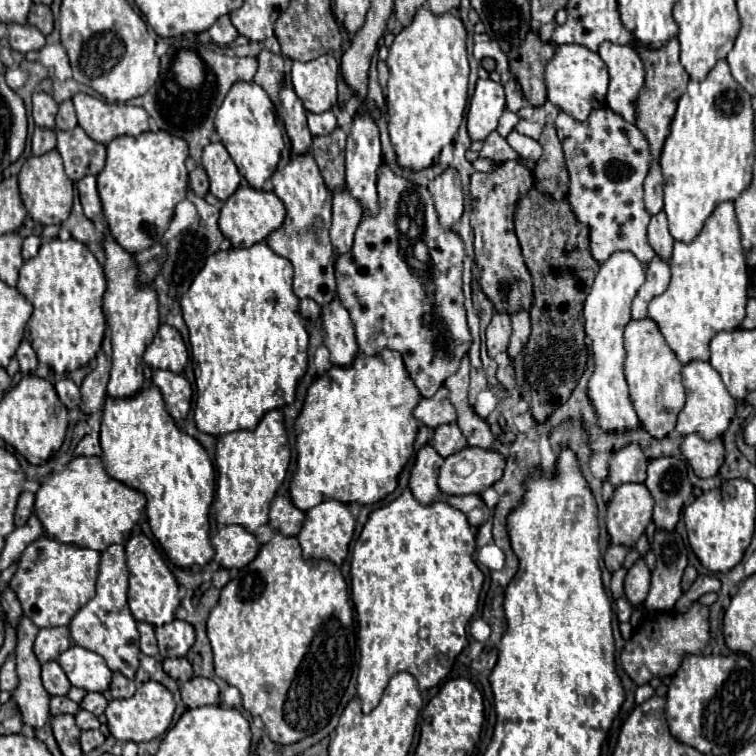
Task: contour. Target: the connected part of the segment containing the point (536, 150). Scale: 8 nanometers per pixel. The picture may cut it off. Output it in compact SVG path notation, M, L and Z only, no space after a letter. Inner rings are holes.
M511 131L511 133L507 135L507 143L509 143L521 157L531 157L533 161L537 161L537 159L541 157L541 147L539 147L539 143L537 143L535 139L531 139L531 137L525 137L525 135L517 133L517 131Z

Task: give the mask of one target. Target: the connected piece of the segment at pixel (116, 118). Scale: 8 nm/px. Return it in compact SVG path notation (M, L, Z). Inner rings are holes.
M85 93L73 97L77 121L97 143L111 143L119 135L139 135L149 129L149 115L143 107L109 103Z

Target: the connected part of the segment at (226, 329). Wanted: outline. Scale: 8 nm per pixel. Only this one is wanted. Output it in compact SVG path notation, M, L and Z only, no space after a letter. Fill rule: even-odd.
M261 241L253 247L231 247L207 259L189 291L181 297L183 319L189 327L191 361L196 384L195 425L209 435L255 429L259 419L281 405L291 405L299 379L307 369L309 335L299 315L299 297L291 287L293 265Z

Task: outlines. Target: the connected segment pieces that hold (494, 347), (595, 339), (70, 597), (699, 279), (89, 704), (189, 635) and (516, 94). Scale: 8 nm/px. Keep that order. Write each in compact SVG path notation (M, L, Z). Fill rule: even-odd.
M495 313L487 327L487 351L489 357L495 357L501 351L507 351L511 337L511 319L507 313Z
M615 251L605 263L601 263L591 293L585 301L585 331L591 341L595 371L589 379L589 399L593 401L599 425L605 431L625 431L639 427L639 417L629 399L629 389L623 373L625 347L623 331L631 321L631 301L645 281L645 267L631 251Z
M39 537L19 559L17 573L13 575L9 587L17 593L23 613L37 627L57 627L69 625L73 615L95 597L95 581L99 573L99 551L65 545L49 537Z
M723 201L715 207L715 211L705 221L701 233L691 243L677 241L673 247L673 255L669 259L671 265L671 283L665 293L657 295L649 303L649 317L659 325L667 345L675 351L679 361L685 365L689 361L701 359L709 361L709 341L719 331L733 331L741 327L745 319L745 305L747 305L747 265L745 253L741 245L741 231L735 217L733 201Z
M87 693L81 703L81 709L87 709L97 717L105 711L105 707L107 707L107 699L101 693Z
M171 621L155 629L161 657L183 657L195 643L195 629L187 621Z
M511 79L505 85L505 95L507 95L507 109L513 111L513 113L517 113L523 107L523 93L521 93L521 89L517 89L515 79Z

